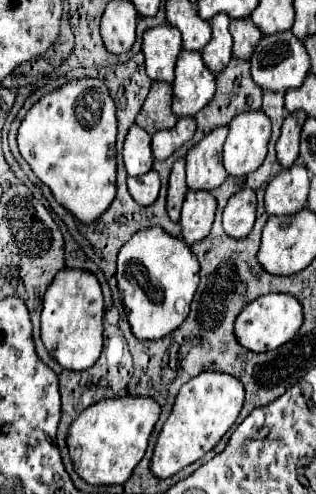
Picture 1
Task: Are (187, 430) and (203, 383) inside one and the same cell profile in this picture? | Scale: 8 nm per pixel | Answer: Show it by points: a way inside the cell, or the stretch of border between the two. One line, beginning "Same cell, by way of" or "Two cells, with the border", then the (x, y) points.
Same cell, by way of (198, 419)

